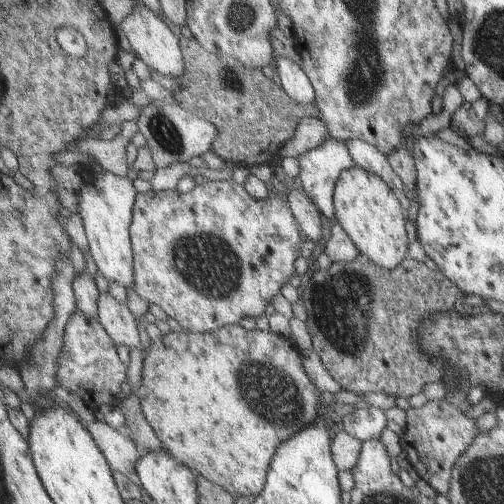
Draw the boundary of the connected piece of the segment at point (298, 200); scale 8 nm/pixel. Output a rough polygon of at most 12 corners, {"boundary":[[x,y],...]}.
{"boundary":[[304,190],[287,201],[303,233],[323,236],[323,216]]}

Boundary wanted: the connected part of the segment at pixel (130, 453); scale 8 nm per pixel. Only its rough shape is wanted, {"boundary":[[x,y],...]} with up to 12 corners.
{"boundary":[[103,422],[87,428],[112,469],[139,488],[133,440]]}

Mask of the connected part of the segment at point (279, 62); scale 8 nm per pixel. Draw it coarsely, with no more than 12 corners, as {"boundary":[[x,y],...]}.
{"boundary":[[279,55],[273,67],[283,88],[302,104],[314,86],[302,65]]}

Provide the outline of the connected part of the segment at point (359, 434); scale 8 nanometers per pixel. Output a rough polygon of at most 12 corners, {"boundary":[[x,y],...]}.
{"boundary":[[364,403],[343,418],[361,443],[378,439],[384,411]]}

